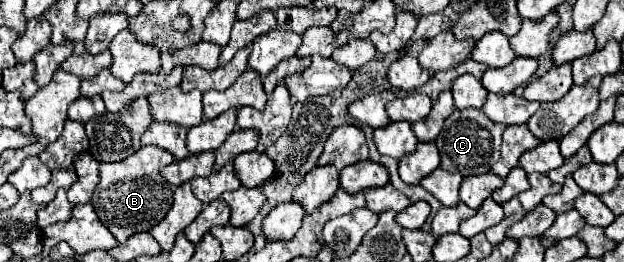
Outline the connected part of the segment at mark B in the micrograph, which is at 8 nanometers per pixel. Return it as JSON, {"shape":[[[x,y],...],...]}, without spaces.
{"shape":[[[141,147],[137,153],[119,163],[103,163],[101,165],[101,181],[93,191],[91,203],[101,223],[115,235],[119,243],[125,243],[131,235],[141,231],[151,231],[173,203],[173,187],[161,177],[161,167],[169,165],[173,155],[159,147]]]}

